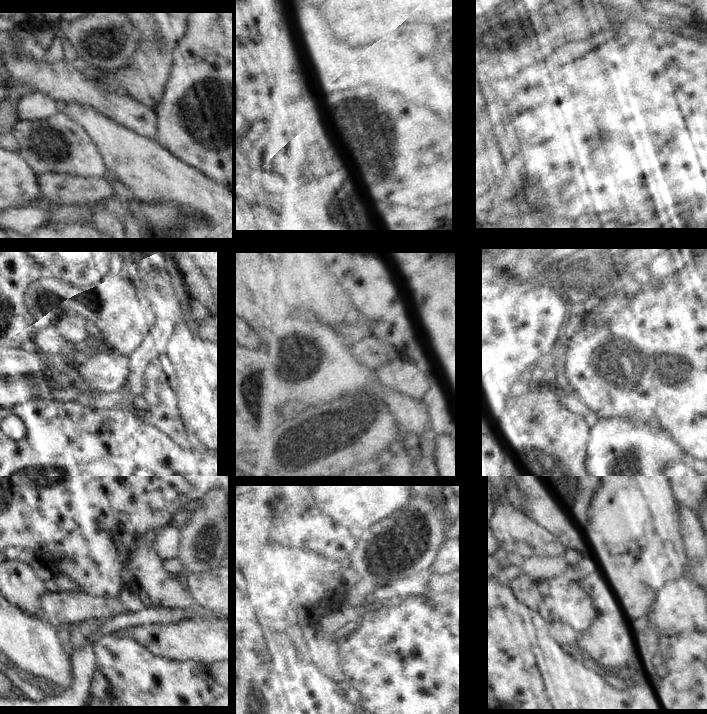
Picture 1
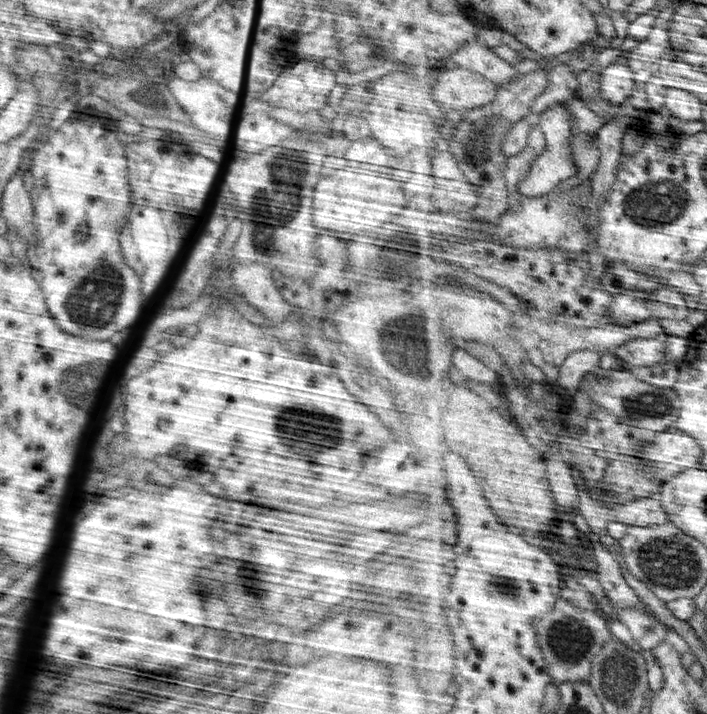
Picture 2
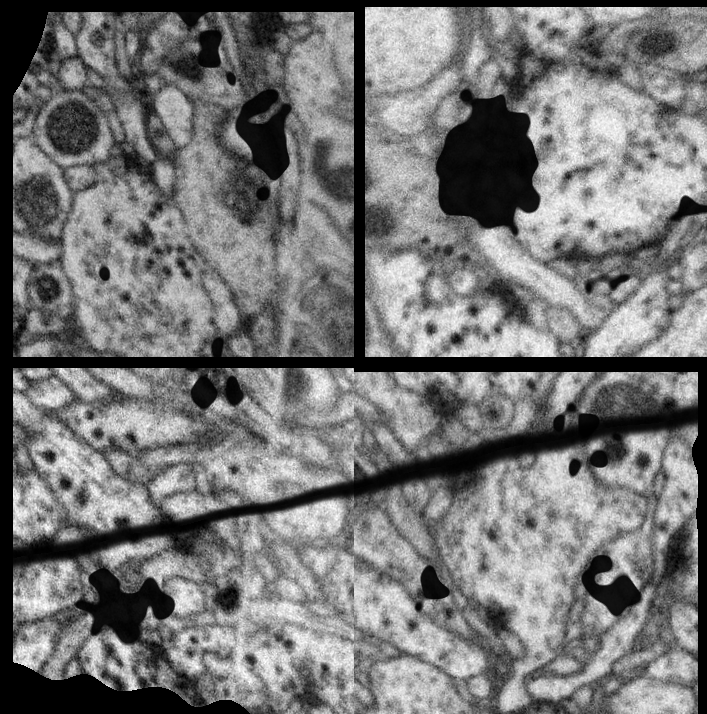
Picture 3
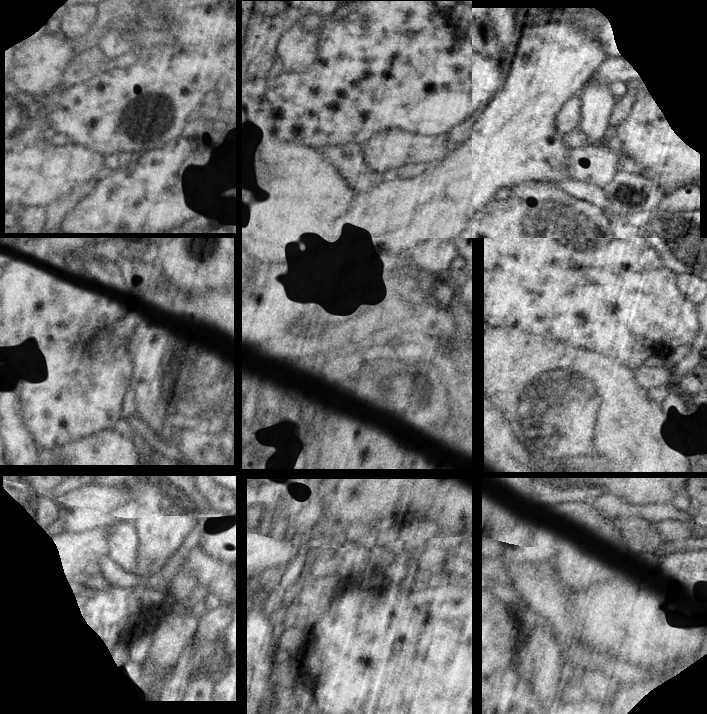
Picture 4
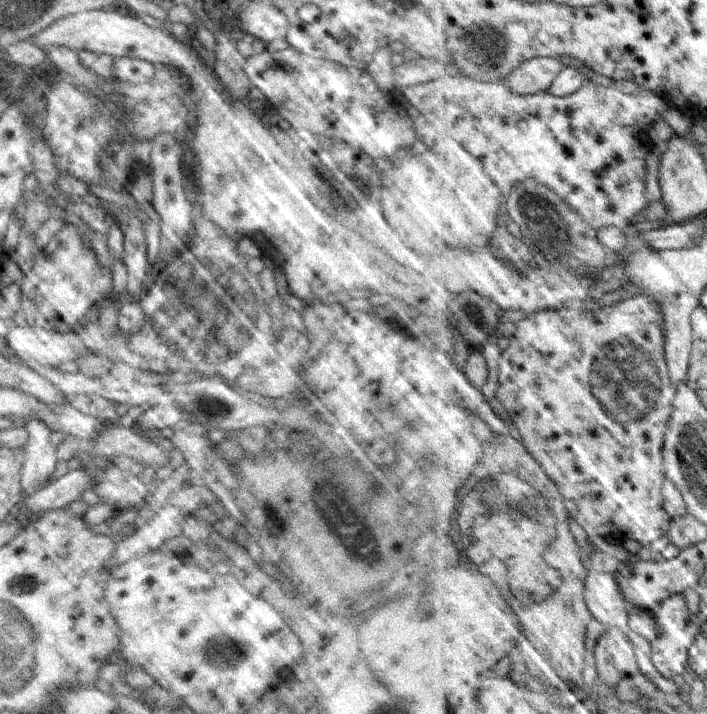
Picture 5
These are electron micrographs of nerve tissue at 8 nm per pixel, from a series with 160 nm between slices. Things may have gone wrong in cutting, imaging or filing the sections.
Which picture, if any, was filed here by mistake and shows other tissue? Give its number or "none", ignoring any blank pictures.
none

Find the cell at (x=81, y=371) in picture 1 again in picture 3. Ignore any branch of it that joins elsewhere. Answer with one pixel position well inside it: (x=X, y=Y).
(x=50, y=393)

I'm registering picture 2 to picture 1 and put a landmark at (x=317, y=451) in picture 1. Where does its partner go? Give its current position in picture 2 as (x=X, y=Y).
(x=369, y=256)

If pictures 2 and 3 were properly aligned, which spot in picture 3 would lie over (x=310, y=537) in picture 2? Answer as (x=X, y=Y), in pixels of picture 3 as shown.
(x=428, y=196)

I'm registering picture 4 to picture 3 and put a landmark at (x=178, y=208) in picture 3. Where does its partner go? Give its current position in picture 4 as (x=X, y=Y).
(x=595, y=349)

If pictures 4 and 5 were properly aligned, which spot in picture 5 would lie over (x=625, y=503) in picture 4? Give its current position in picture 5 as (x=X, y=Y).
(x=513, y=626)

